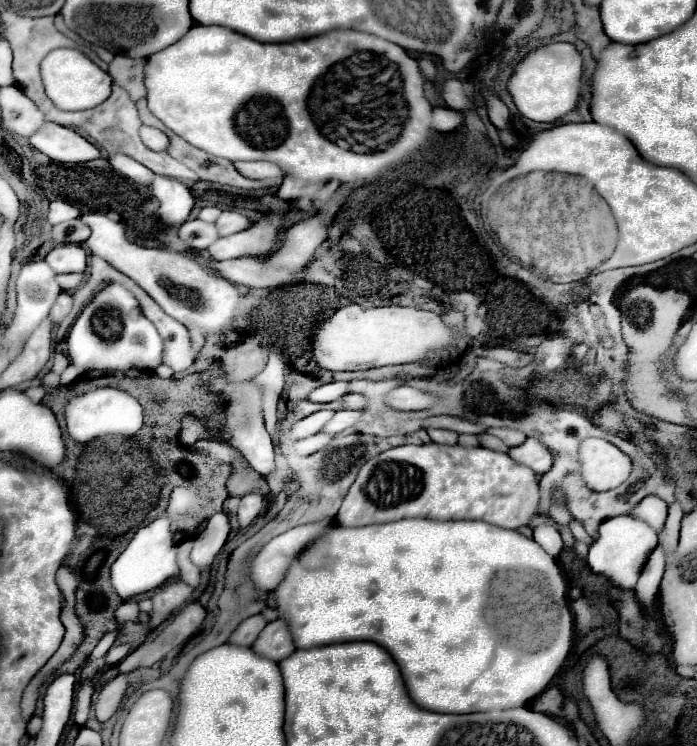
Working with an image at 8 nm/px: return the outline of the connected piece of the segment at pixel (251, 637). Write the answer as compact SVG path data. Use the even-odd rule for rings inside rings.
M254 615L254 617L248 617L246 621L240 623L240 627L232 633L232 637L228 639L228 643L234 643L234 645L244 645L244 647L250 647L258 635L262 633L262 629L268 625L268 621L262 617L262 615Z

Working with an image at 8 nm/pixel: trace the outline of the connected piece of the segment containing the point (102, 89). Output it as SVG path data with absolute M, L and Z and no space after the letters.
M56 49L48 53L42 61L40 73L42 73L48 97L58 109L64 109L64 111L92 109L104 103L112 93L112 77L106 71L102 71L96 63L92 63L78 49Z

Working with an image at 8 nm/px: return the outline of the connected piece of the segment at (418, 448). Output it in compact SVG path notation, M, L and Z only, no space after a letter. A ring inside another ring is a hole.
M400 445L366 461L348 489L336 523L342 527L364 527L390 523L406 517L428 519L480 519L504 529L520 529L538 515L538 475L516 463L508 453L486 447L456 445Z

